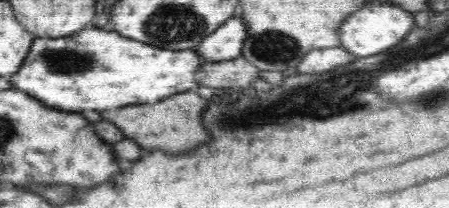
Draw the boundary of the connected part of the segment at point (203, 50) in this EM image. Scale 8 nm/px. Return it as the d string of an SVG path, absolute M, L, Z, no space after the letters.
M241 16L230 18L218 26L213 34L202 40L197 48L197 53L206 61L211 62L239 58L247 34L247 24Z

